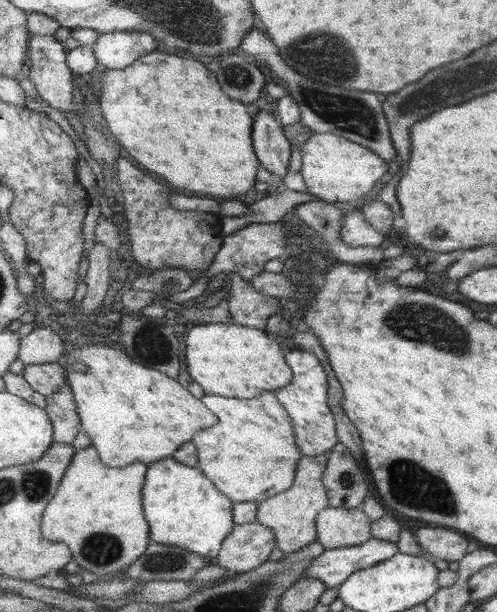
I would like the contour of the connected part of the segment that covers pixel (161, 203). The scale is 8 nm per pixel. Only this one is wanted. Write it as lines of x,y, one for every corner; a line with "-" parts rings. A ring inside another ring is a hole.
119,158
116,180
117,189
125,199
124,213
129,222
131,252
141,266
154,271
181,268
191,274
212,266
226,237
223,234
223,217
208,211
176,210
171,205
170,188
150,178
140,170
140,166
134,166
126,158

